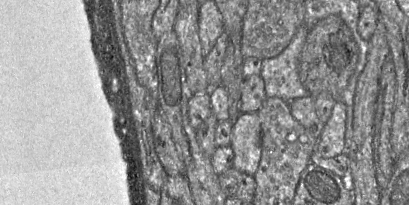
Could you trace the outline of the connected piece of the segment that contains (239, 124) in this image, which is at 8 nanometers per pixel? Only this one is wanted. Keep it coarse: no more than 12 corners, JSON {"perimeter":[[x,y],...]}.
{"perimeter":[[258,114],[233,122],[232,167],[253,176],[261,158]]}

